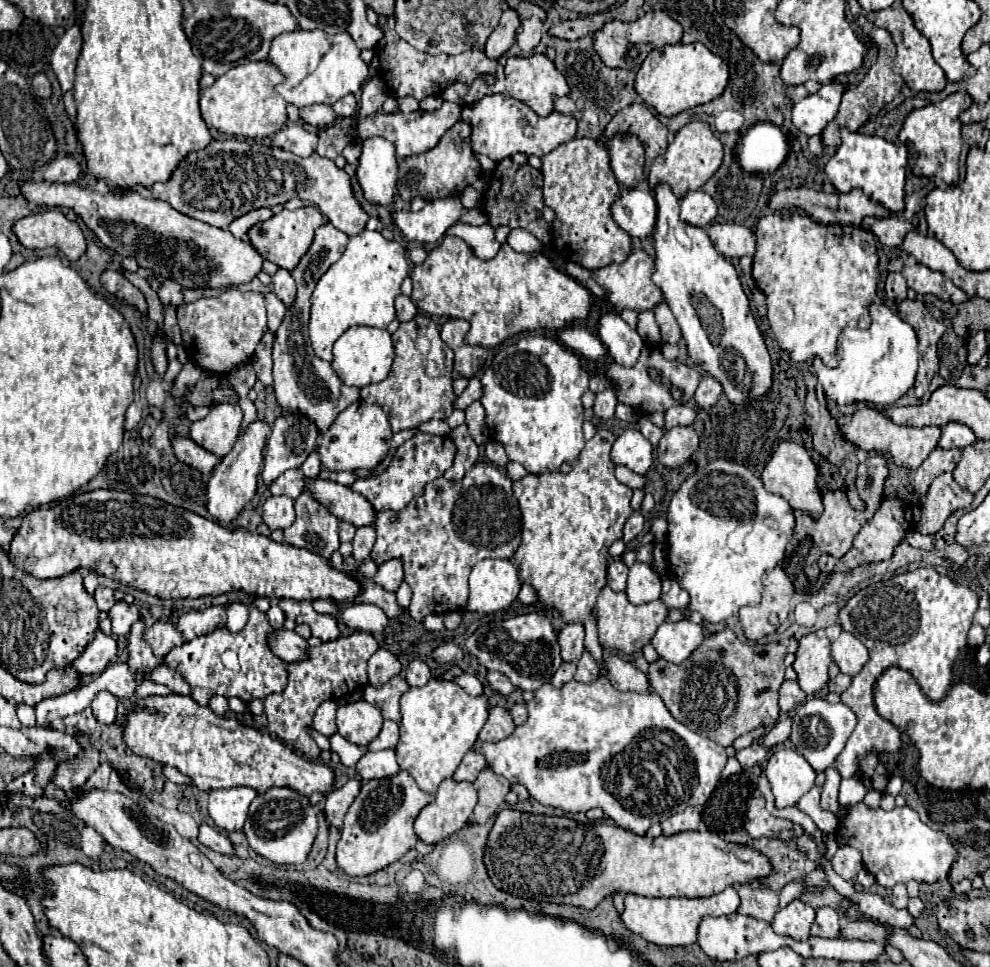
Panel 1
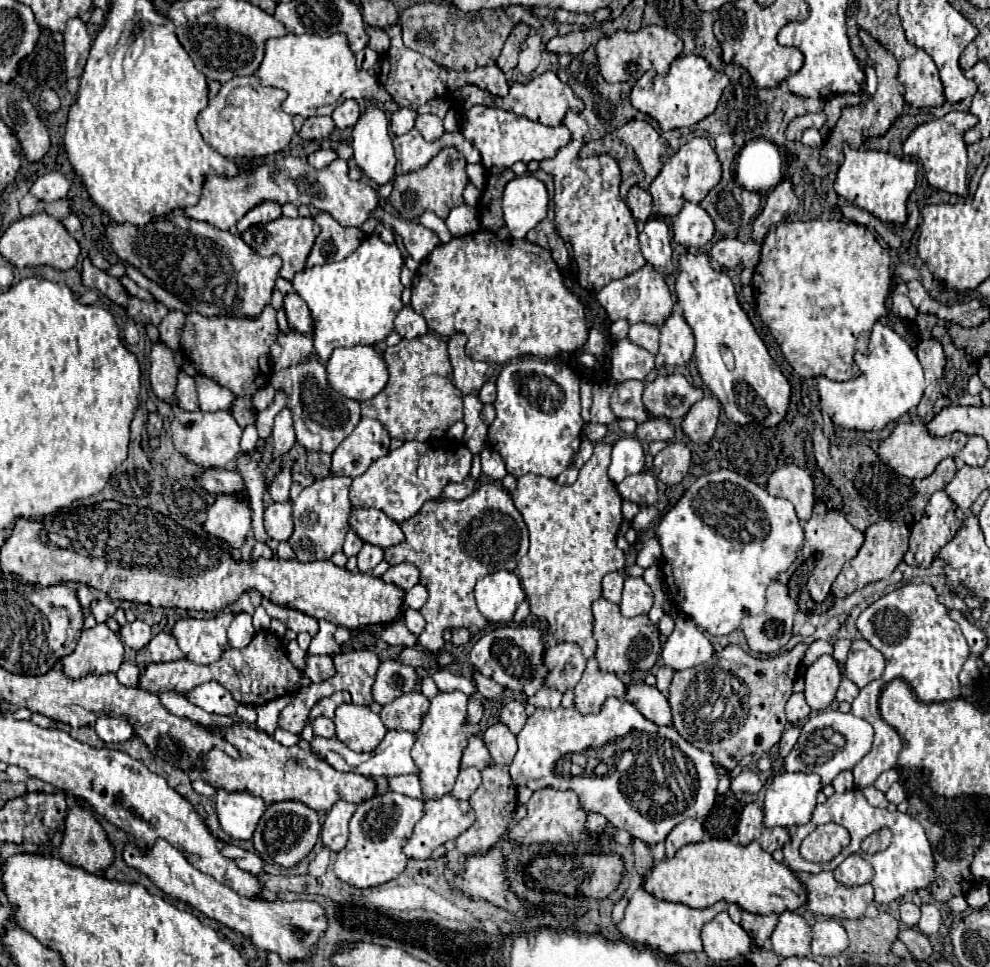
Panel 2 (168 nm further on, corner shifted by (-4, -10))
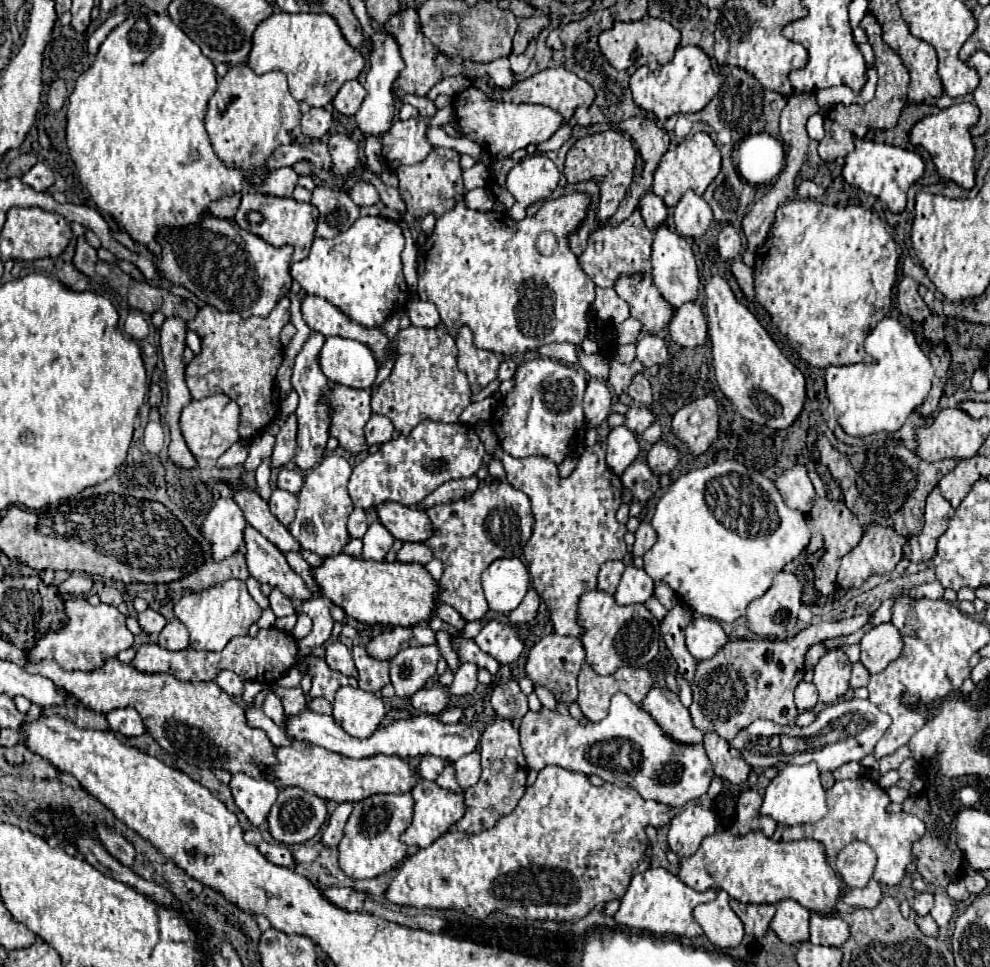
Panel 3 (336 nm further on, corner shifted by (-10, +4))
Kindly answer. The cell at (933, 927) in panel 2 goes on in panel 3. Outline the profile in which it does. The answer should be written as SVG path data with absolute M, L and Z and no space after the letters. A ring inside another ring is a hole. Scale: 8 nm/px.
M936 892L934 894L934 906L930 910L930 916L936 920L936 924L938 926L946 926L950 922L950 918L952 918L952 912L954 912L952 900L946 894L938 894Z

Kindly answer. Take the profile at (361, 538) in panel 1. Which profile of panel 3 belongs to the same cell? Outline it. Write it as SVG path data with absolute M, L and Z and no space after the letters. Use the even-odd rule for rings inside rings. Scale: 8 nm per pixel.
M372 522L368 526L368 532L364 534L362 542L364 542L364 552L362 552L364 560L384 560L394 538L380 522Z

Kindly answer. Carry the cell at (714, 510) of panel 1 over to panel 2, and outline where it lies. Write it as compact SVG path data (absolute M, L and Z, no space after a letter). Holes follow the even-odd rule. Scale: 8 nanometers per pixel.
M718 470L718 472L710 472L706 476L700 476L684 494L682 498L662 516L660 524L658 524L658 530L656 530L656 536L658 536L658 542L662 546L662 574L664 574L664 582L668 586L668 592L670 592L670 600L674 602L674 606L684 612L688 618L692 618L696 622L696 626L704 628L708 634L712 636L726 636L730 632L734 632L738 626L740 626L740 620L744 616L754 616L754 614L760 614L762 608L764 608L764 594L766 594L766 588L772 580L778 578L780 572L788 570L790 564L796 560L798 552L802 550L804 546L804 532L802 532L802 526L800 526L800 520L796 516L796 510L794 506L784 500L784 498L776 498L776 496L770 496L764 488L760 488L758 484L750 482L748 478L736 474L736 472L730 472L730 470Z

